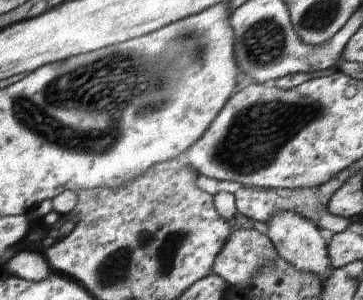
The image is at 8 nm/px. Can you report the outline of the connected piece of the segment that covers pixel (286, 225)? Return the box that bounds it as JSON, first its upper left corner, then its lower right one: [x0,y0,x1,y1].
[266,211,331,284]

